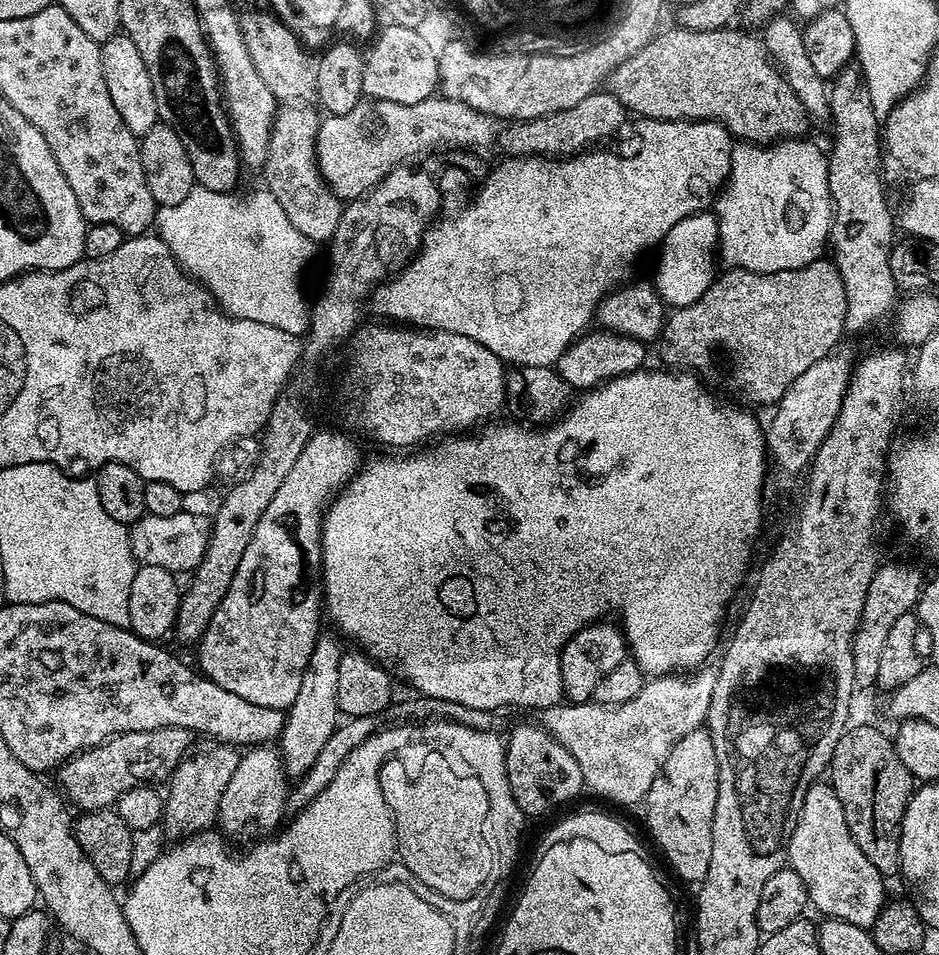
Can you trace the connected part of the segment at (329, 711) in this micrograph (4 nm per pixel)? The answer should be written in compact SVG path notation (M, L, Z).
M339 635L316 637L314 650L310 650L310 658L306 670L302 674L302 686L298 686L298 698L289 704L284 718L284 728L280 731L278 751L280 763L289 777L301 778L314 760L321 753L322 746L329 741L338 725L338 662L342 655L342 643Z

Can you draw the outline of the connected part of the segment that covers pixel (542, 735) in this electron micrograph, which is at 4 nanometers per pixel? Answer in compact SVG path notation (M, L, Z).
M539 723L520 724L514 728L507 733L504 746L507 791L521 813L525 817L540 816L543 812L574 799L585 785L582 770L566 747L560 745Z

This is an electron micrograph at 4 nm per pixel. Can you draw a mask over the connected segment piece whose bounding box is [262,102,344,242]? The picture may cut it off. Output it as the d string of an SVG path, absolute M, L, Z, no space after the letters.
M300 102L277 107L262 175L268 183L265 184L266 191L278 198L278 206L286 210L286 218L290 218L308 240L328 242L334 230L338 230L338 218L342 218L344 204L329 190L320 167L316 165L316 139L321 117L316 116L315 107L308 107L312 106Z

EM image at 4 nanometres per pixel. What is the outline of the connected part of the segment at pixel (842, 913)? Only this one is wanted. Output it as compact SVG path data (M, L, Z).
M817 782L806 790L794 834L790 834L786 864L806 882L808 903L821 912L821 917L871 929L884 908L885 877L874 870L870 858L858 850L858 842L854 842L846 826L846 814L842 814L842 802L838 802L838 794L834 794L831 783Z

